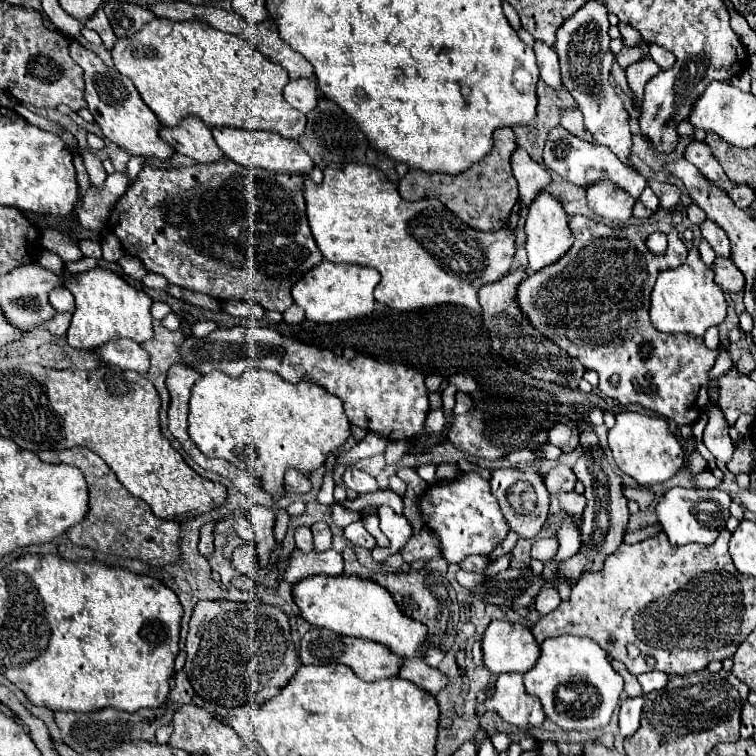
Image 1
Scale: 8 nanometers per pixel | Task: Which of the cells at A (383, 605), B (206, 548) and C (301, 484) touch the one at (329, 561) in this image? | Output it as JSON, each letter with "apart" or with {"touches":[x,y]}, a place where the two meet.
{"A":{"touches":[316,574]},"B":"apart","C":"apart"}

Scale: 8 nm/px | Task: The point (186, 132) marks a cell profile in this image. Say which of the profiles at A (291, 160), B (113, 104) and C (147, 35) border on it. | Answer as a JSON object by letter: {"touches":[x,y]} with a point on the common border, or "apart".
{"A":{"touches":[217,143]},"B":{"touches":[164,140]},"C":{"touches":[188,116]}}

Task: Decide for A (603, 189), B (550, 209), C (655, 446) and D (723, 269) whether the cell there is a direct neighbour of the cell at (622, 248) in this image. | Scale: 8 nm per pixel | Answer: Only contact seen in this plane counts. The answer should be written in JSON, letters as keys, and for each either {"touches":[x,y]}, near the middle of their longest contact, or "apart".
{"A":{"touches":[612,222]},"B":{"touches":[564,254]},"C":{"touches":[659,415]},"D":"apart"}

